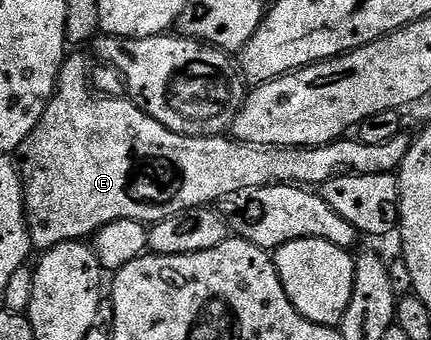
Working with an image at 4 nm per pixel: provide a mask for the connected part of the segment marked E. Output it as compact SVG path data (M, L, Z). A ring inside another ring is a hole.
M71 54L63 59L62 68L58 70L58 81L54 88L54 93L50 97L50 103L44 109L36 129L32 129L30 136L18 146L16 152L16 166L18 174L22 177L22 196L26 206L26 229L30 234L31 248L38 253L51 251L61 243L85 240L112 221L131 219L132 221L153 225L159 223L162 219L179 215L181 211L193 211L196 207L214 205L217 199L218 202L224 201L232 193L240 193L244 189L269 187L272 183L305 185L307 188L314 189L323 183L332 181L336 177L344 177L345 175L388 175L397 172L398 168L401 167L412 142L411 136L408 137L406 133L400 133L396 137L392 137L392 141L380 141L380 145L364 145L356 137L343 137L323 147L251 147L248 143L239 143L230 137L207 137L201 139L191 135L181 135L175 131L168 130L164 125L160 125L160 121L153 119L147 111L143 111L129 98L109 98L96 93L95 88L92 86L91 65L89 67L86 64L84 56L73 55Z

